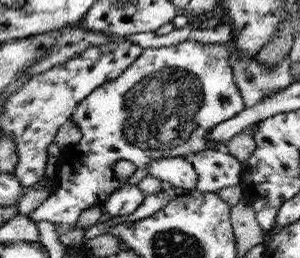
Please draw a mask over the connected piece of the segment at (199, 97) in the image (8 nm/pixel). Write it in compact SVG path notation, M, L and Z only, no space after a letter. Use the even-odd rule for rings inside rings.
M187 41L171 47L142 49L141 54L115 79L101 83L92 89L73 109L69 121L81 131L81 140L65 148L57 158L65 161L63 167L55 167L53 190L47 199L29 213L29 219L56 225L75 225L81 211L89 207L102 207L111 193L127 182L136 183L147 176L149 160L166 157L185 158L205 149L206 136L216 124L222 123L243 109L241 93L233 81L229 66L229 51L221 43L197 43ZM119 159L135 165L127 180L119 181L111 167Z

